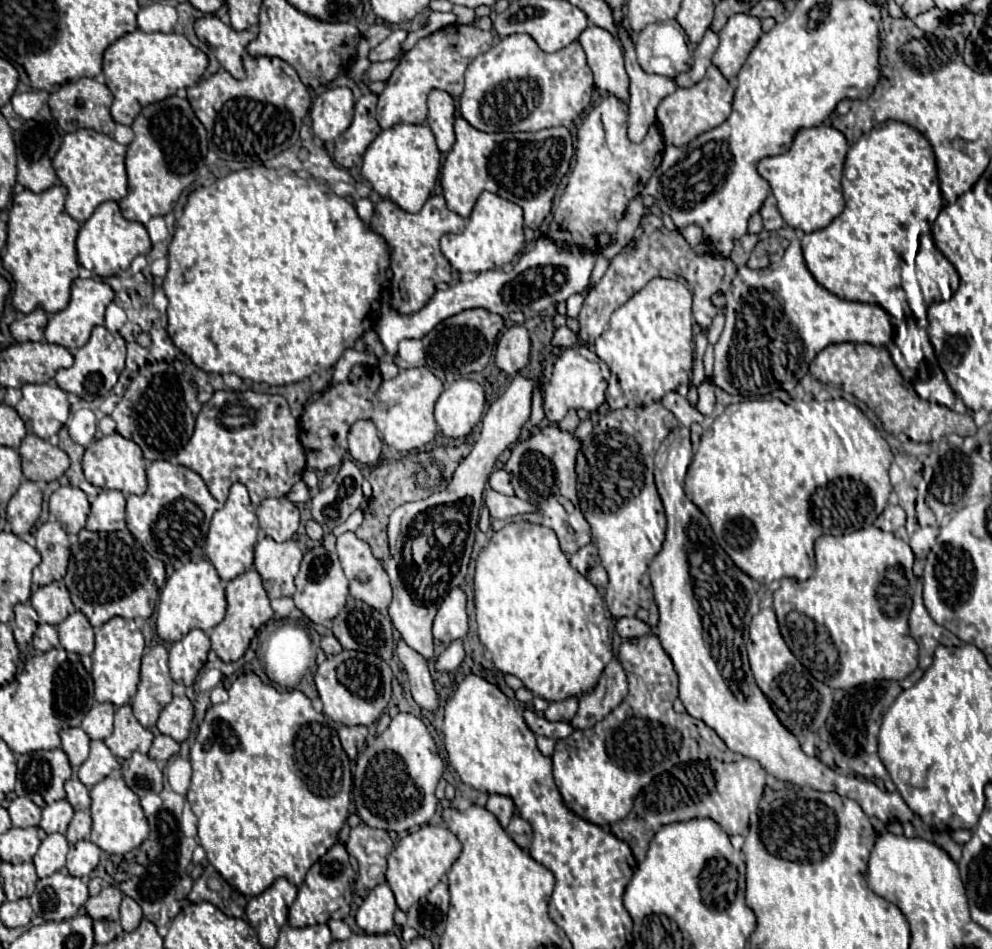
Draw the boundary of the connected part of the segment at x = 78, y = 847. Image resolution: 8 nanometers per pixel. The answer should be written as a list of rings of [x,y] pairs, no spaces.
[[[82,839],[70,845],[68,863],[66,863],[68,873],[74,877],[88,877],[100,863],[100,855],[102,855],[102,849],[88,839]]]

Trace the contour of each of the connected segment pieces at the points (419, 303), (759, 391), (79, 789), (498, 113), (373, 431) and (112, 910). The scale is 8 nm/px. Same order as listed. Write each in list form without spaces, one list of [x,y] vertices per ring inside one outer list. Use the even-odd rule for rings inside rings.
[[[432,195],[418,213],[406,213],[396,203],[392,203],[390,199],[378,201],[374,205],[374,215],[372,215],[370,227],[374,231],[378,231],[386,239],[386,243],[392,247],[392,273],[394,273],[392,287],[394,287],[394,293],[400,297],[398,303],[392,303],[394,309],[398,309],[398,311],[418,311],[418,309],[422,309],[428,303],[428,299],[434,295],[436,283],[438,281],[448,283],[452,279],[450,277],[452,267],[450,267],[448,259],[444,257],[444,253],[440,251],[440,237],[446,235],[446,233],[462,233],[464,227],[466,227],[466,221],[446,207],[446,201],[444,201],[442,195]]]
[[[782,227],[780,235],[790,241],[780,263],[758,271],[738,265],[738,273],[732,279],[730,291],[724,293],[726,325],[718,343],[714,345],[712,383],[730,395],[756,399],[776,389],[792,391],[794,385],[808,373],[810,361],[826,345],[852,341],[879,345],[876,347],[886,347],[888,350],[888,343],[894,343],[900,349],[906,365],[914,371],[914,375],[904,379],[904,383],[913,386],[923,400],[952,409],[956,395],[938,367],[927,327],[918,325],[914,317],[894,319],[880,305],[836,297],[808,271],[796,231],[792,227]],[[788,359],[798,361],[798,369],[792,371],[794,379],[788,373]]]
[[[72,777],[66,781],[64,787],[66,787],[66,795],[68,795],[66,799],[74,807],[74,811],[88,811],[90,809],[90,803],[92,803],[90,791],[86,789],[86,785],[80,779]]]
[[[508,35],[490,51],[478,55],[466,69],[460,113],[478,131],[534,133],[548,127],[570,127],[590,105],[592,91],[592,71],[580,43],[556,53],[544,53],[530,35]]]
[[[358,421],[350,429],[348,435],[348,445],[350,445],[350,455],[354,461],[364,463],[364,465],[376,465],[382,453],[382,441],[378,437],[378,429],[372,421]]]
[[[108,885],[104,887],[96,897],[90,897],[86,903],[86,911],[92,919],[112,919],[118,921],[120,919],[120,901],[122,901],[122,893],[120,889]]]

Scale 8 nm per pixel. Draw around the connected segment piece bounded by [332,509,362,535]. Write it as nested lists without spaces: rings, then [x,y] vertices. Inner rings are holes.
[[[358,509],[358,511],[354,511],[342,525],[338,525],[332,533],[334,533],[334,535],[342,535],[342,533],[346,533],[346,531],[356,531],[356,529],[360,527],[360,523],[362,523],[362,511]]]

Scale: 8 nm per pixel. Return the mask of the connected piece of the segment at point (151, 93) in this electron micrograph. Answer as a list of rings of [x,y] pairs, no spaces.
[[[136,29],[114,41],[104,51],[104,77],[114,95],[112,119],[122,125],[132,125],[138,113],[156,101],[172,97],[182,87],[192,87],[200,81],[208,67],[208,57],[196,49],[180,33],[144,33]]]

